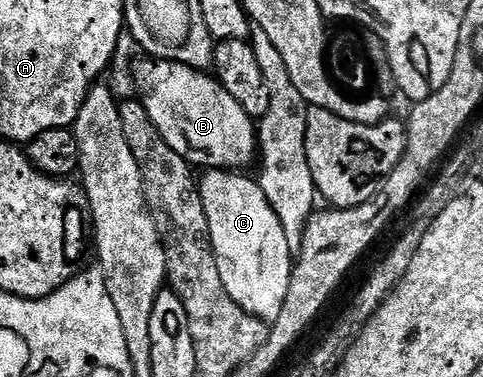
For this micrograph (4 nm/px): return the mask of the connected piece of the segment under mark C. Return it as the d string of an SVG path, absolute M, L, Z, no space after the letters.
M209 170L203 176L205 177L200 177L199 180L199 191L209 219L209 241L217 256L219 278L223 278L227 294L231 294L235 303L250 316L262 322L277 320L283 310L283 302L287 298L287 290L293 277L295 252L288 246L287 236L276 212L272 210L258 181L253 178L248 180L240 171Z

